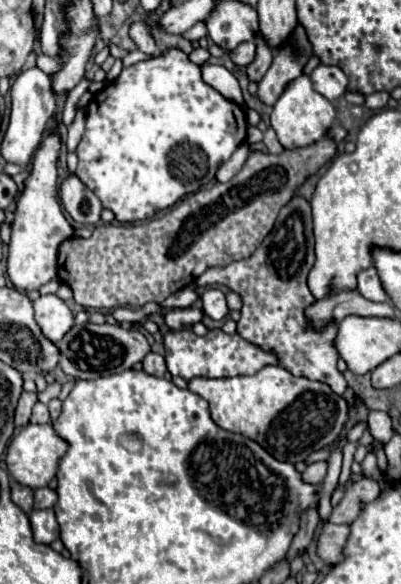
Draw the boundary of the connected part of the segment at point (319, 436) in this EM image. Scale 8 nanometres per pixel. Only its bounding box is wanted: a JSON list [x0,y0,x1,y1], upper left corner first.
[187,365,351,465]

